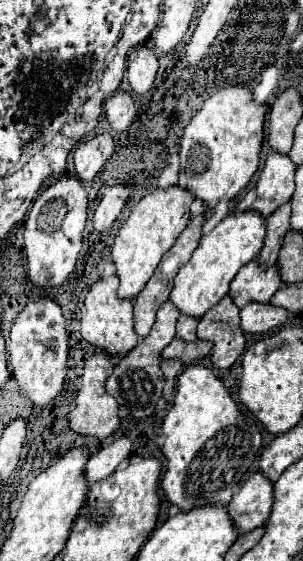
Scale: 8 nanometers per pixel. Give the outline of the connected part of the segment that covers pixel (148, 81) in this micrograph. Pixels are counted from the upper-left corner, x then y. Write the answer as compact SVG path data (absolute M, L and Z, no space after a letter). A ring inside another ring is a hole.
M139 45L127 57L127 79L135 95L143 95L153 87L155 73L159 69L153 49Z

